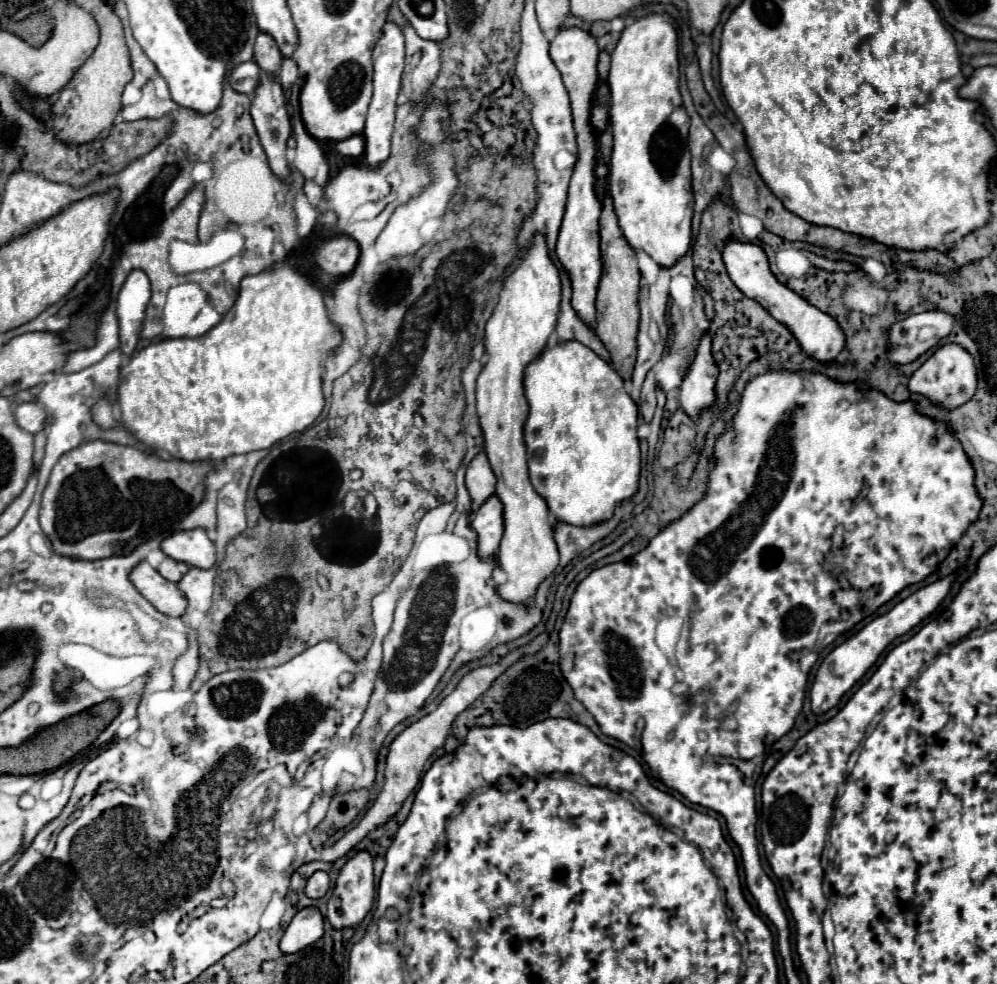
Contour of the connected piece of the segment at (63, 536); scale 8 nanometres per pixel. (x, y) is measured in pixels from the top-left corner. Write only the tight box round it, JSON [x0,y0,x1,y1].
[40,441,210,559]

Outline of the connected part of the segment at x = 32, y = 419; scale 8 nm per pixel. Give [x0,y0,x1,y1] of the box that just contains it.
[14,403,46,433]

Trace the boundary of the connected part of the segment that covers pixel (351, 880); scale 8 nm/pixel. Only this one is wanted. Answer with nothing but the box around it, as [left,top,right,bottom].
[328,851,374,929]

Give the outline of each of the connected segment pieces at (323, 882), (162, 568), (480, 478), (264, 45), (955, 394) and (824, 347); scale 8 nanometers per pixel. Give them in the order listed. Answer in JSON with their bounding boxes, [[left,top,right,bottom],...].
[[304,871,330,899],[158,557,190,583],[466,451,496,505],[254,31,282,75],[910,345,978,409],[722,239,844,359]]

